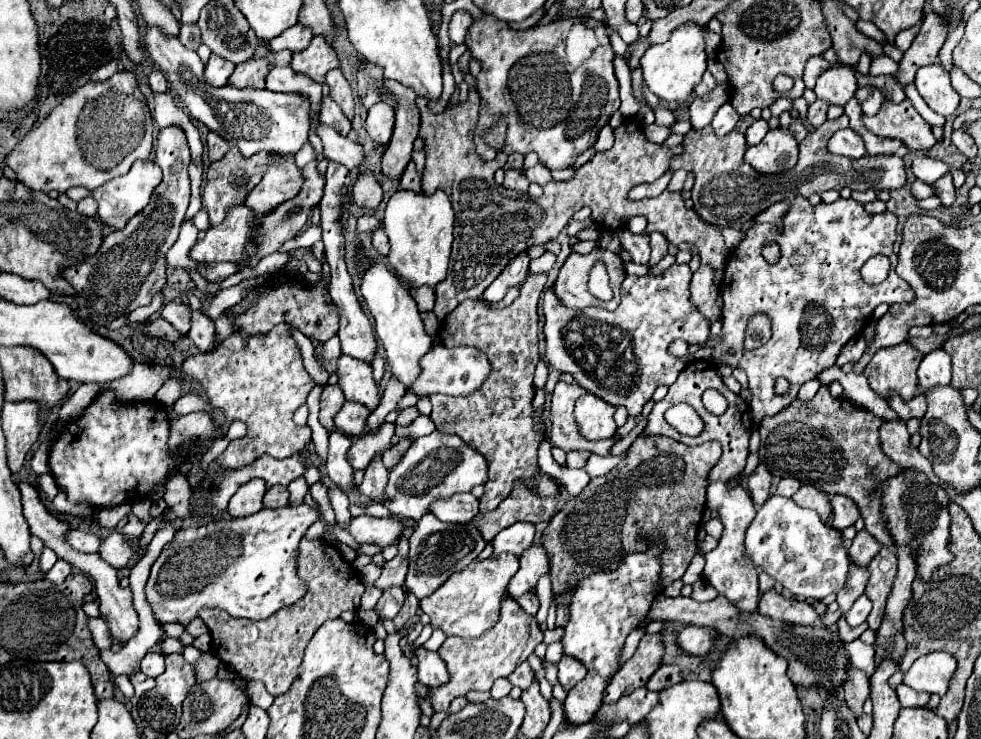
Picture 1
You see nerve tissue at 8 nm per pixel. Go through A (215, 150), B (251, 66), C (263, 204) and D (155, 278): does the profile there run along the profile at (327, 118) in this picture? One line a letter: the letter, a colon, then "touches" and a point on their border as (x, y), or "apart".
A: apart
B: apart
C: apart
D: apart

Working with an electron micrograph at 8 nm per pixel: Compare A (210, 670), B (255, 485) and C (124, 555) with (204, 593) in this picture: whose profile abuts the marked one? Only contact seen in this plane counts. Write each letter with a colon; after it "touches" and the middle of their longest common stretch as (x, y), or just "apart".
A: apart
B: touches (247, 515)
C: apart

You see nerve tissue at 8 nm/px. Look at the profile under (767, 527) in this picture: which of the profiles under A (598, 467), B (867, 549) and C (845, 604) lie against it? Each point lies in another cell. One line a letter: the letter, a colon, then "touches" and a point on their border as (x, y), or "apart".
A: apart
B: touches (848, 554)
C: touches (846, 578)

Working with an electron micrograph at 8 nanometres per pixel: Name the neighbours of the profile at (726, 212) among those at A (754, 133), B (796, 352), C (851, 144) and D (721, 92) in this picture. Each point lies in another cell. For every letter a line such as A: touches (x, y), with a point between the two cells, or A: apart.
A: touches (745, 140)
B: touches (797, 193)
C: touches (840, 154)
D: touches (700, 129)

